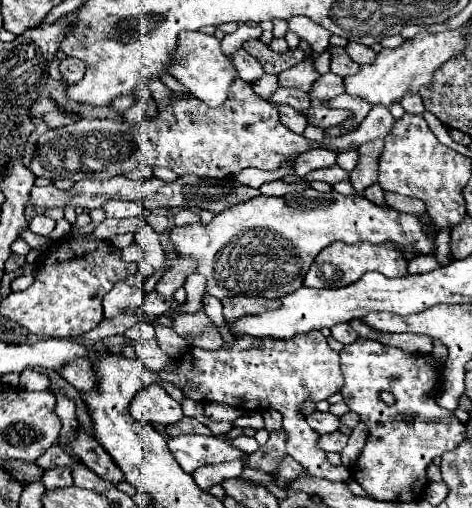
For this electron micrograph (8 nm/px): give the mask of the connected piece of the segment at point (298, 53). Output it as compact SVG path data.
M251 39L251 41L243 43L243 49L263 65L265 73L281 73L281 71L297 65L303 57L307 57L299 47L289 49L287 53L275 53L265 43L261 43L259 39Z

